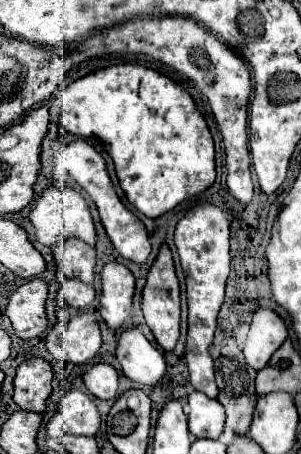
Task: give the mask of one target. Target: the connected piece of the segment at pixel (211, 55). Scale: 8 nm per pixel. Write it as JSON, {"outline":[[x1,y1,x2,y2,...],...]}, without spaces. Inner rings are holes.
{"outline":[[181,16,165,18,133,18,127,20,125,28,105,28,89,40,81,42,87,56,99,56,101,52,131,52,153,56,171,68,189,76,197,88,207,96,213,116,219,124,225,142,225,162,227,162,227,186,229,192,243,204,253,198,253,180,251,180,251,160,249,160,247,120,249,96,252,79,245,62,223,42,219,42,211,32,201,28,195,20,185,20],[149,24,149,26,147,26]]}

